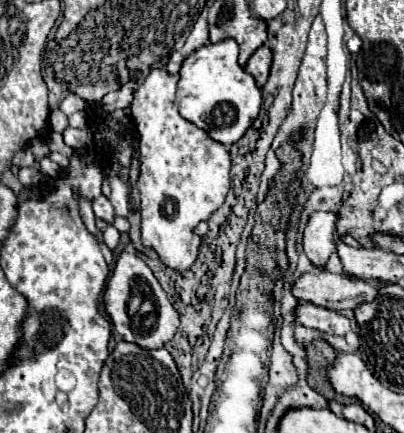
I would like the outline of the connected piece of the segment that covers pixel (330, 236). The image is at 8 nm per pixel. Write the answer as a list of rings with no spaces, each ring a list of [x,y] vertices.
[[[310,213],[302,245],[312,265],[326,267],[328,259],[336,253],[336,213]]]

